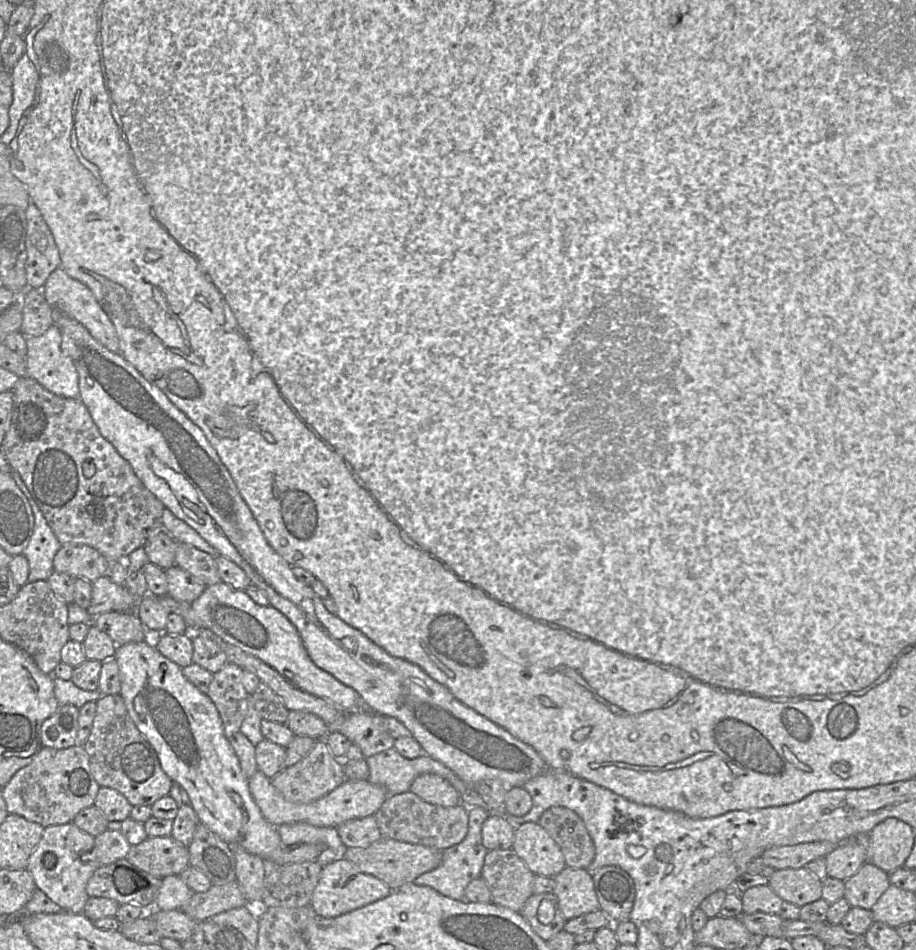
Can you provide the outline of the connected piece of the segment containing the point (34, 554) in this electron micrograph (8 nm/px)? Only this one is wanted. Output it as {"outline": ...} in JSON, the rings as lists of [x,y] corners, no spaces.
{"outline":[[[12,470],[10,475],[24,494],[34,515],[33,533],[28,546],[22,553],[22,555],[28,560],[29,564],[27,584],[39,580],[47,581],[54,572],[53,559],[62,544],[54,535],[19,473]]]}

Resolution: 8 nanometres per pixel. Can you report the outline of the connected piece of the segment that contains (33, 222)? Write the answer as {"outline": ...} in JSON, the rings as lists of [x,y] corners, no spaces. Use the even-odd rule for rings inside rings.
{"outline":[[[29,202],[25,210],[27,230],[25,264],[27,287],[42,290],[48,276],[60,267],[61,259],[54,237],[40,210]]]}

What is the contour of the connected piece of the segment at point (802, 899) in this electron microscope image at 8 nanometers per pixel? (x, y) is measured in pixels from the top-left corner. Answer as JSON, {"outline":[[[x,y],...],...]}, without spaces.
{"outline":[[[807,867],[776,870],[768,886],[783,900],[803,907],[822,899],[822,881]]]}

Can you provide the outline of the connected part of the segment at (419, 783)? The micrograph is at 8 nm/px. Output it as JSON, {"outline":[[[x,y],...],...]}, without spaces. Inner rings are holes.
{"outline":[[[437,774],[419,775],[412,782],[410,792],[433,805],[452,807],[461,804],[460,795],[455,787]]]}

